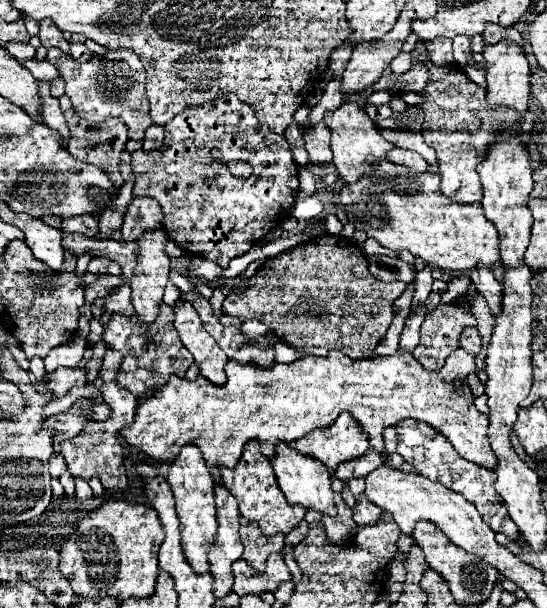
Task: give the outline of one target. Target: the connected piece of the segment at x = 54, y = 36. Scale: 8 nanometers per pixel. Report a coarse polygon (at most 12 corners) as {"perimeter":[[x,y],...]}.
{"perimeter":[[52,20],[40,22],[44,48],[60,48],[70,54],[70,44]]}

